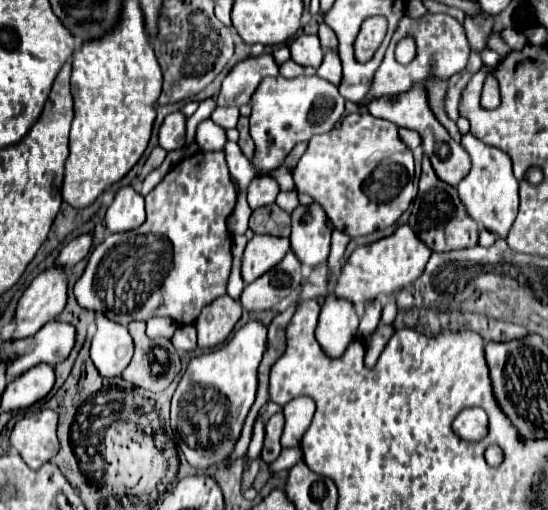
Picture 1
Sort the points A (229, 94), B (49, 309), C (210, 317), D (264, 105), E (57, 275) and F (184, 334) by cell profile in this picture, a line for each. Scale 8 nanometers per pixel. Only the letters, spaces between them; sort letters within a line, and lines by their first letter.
A
B E
C
D
F

